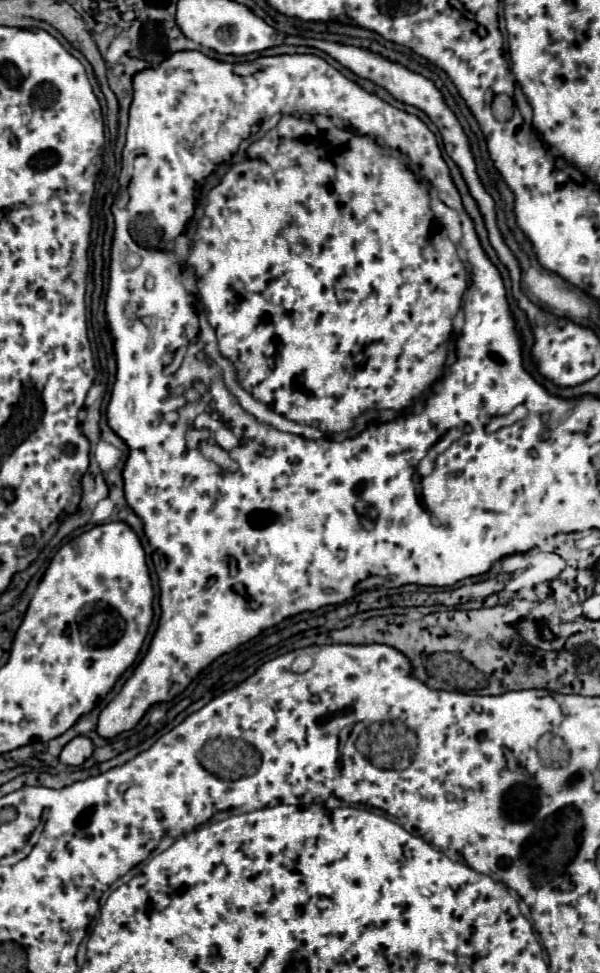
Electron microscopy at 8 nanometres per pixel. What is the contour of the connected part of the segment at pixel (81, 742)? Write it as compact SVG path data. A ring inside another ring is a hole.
M76 736L74 740L70 740L64 746L64 750L60 754L60 762L68 764L68 766L80 766L80 764L84 764L84 760L88 760L92 756L92 750L94 750L94 746L92 746L90 738Z

